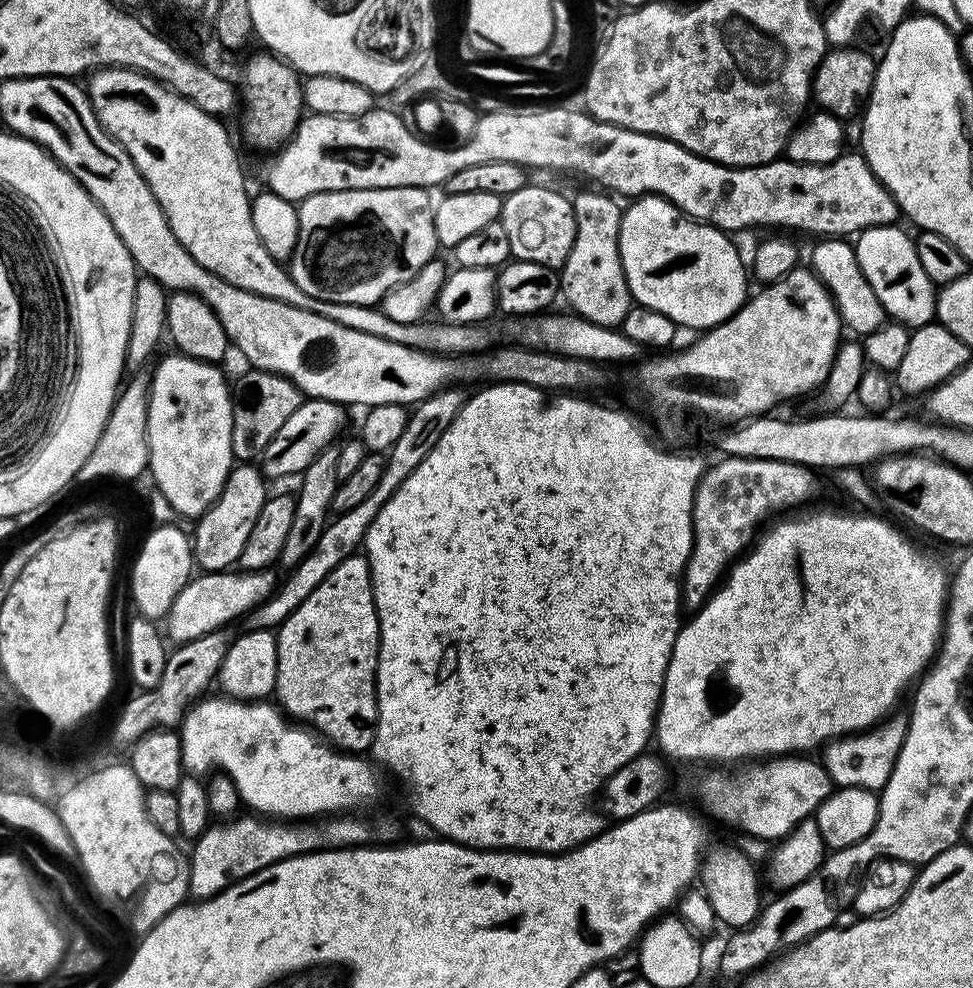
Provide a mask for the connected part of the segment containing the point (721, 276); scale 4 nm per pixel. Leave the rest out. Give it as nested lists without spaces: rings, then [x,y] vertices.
[[[645,194],[629,204],[632,205],[625,207],[620,217],[620,261],[630,294],[639,307],[658,310],[677,326],[707,330],[729,320],[746,303],[746,264],[740,261],[740,252],[732,245],[729,233],[684,215],[662,196]]]

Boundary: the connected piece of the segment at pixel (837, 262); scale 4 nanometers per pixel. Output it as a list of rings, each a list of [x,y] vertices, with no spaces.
[[[824,238],[812,252],[810,267],[816,273],[824,287],[828,289],[832,300],[840,312],[840,319],[845,325],[853,328],[857,337],[869,336],[877,332],[886,323],[886,313],[882,302],[878,302],[878,294],[874,294],[874,286],[866,282],[866,274],[862,274],[862,266],[858,266],[855,247],[844,238]]]

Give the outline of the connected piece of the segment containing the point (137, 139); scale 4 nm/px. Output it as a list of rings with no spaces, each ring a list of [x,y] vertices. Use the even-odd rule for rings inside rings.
[[[105,67],[91,76],[93,78],[86,90],[100,124],[130,154],[141,178],[150,186],[158,206],[162,206],[170,230],[178,242],[182,242],[184,249],[207,272],[213,272],[218,278],[242,290],[281,300],[296,308],[315,309],[318,301],[313,296],[307,296],[295,284],[285,265],[274,259],[266,246],[262,246],[258,230],[254,230],[250,195],[244,189],[244,172],[240,169],[235,146],[228,141],[227,130],[220,125],[223,123],[194,106],[184,96],[177,96],[175,91],[160,81],[132,68]]]

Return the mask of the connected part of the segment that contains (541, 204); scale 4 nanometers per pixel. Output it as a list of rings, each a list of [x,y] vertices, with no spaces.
[[[535,182],[503,197],[500,221],[510,237],[510,250],[516,260],[538,262],[547,268],[559,269],[570,254],[576,237],[576,219],[571,199],[552,188],[539,188]]]

